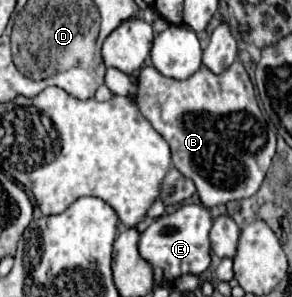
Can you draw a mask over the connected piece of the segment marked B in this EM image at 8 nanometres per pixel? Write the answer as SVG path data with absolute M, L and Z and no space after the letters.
M240 61L220 75L202 65L184 81L164 77L152 65L142 67L136 103L170 145L174 167L194 181L204 207L246 199L260 189L276 153L276 135L274 129L268 129L252 81Z

